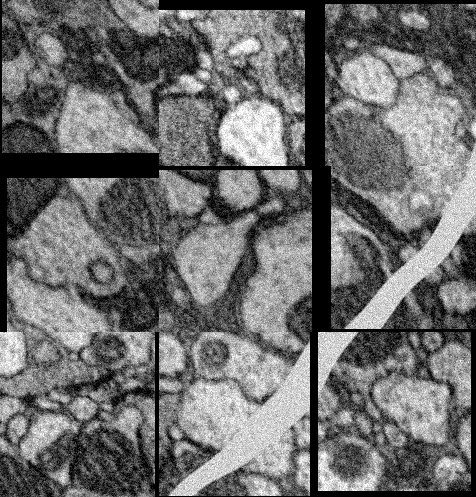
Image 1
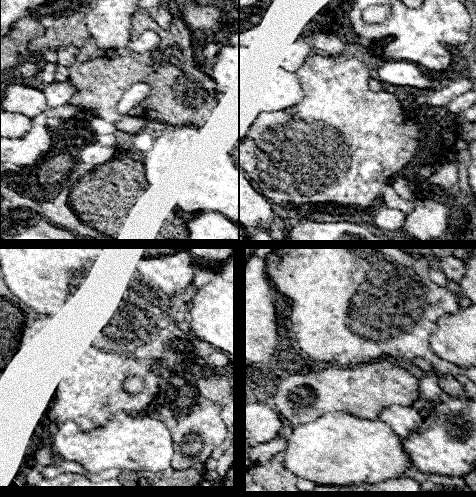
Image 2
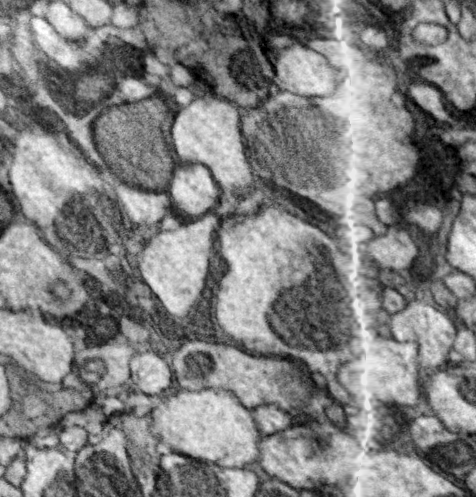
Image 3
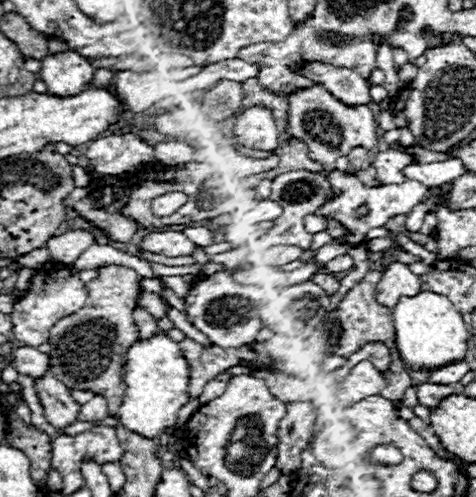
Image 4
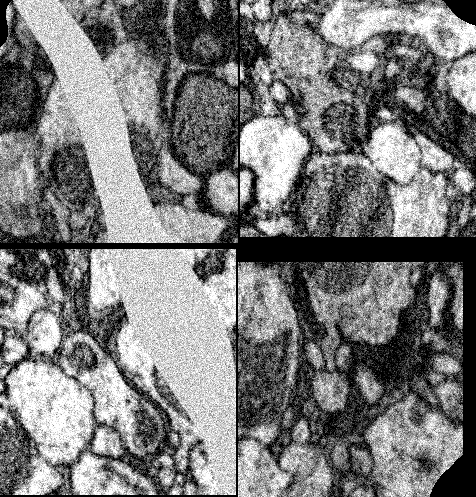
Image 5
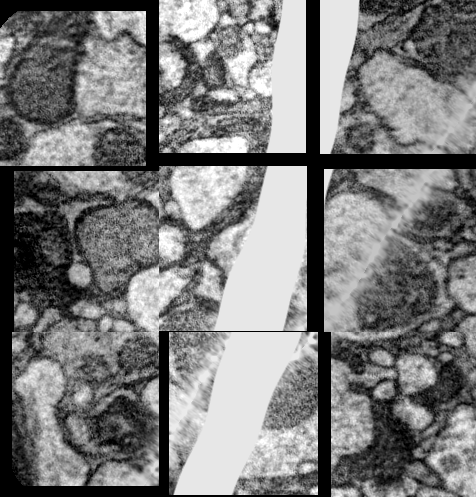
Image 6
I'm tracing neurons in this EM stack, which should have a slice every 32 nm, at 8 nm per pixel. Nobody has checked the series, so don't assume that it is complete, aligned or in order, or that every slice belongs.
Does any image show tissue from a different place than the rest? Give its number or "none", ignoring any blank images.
4

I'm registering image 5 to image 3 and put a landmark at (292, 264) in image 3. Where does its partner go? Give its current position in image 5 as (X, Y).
(261, 323)

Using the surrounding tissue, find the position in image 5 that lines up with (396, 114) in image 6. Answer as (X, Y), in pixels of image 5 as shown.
(65, 394)

